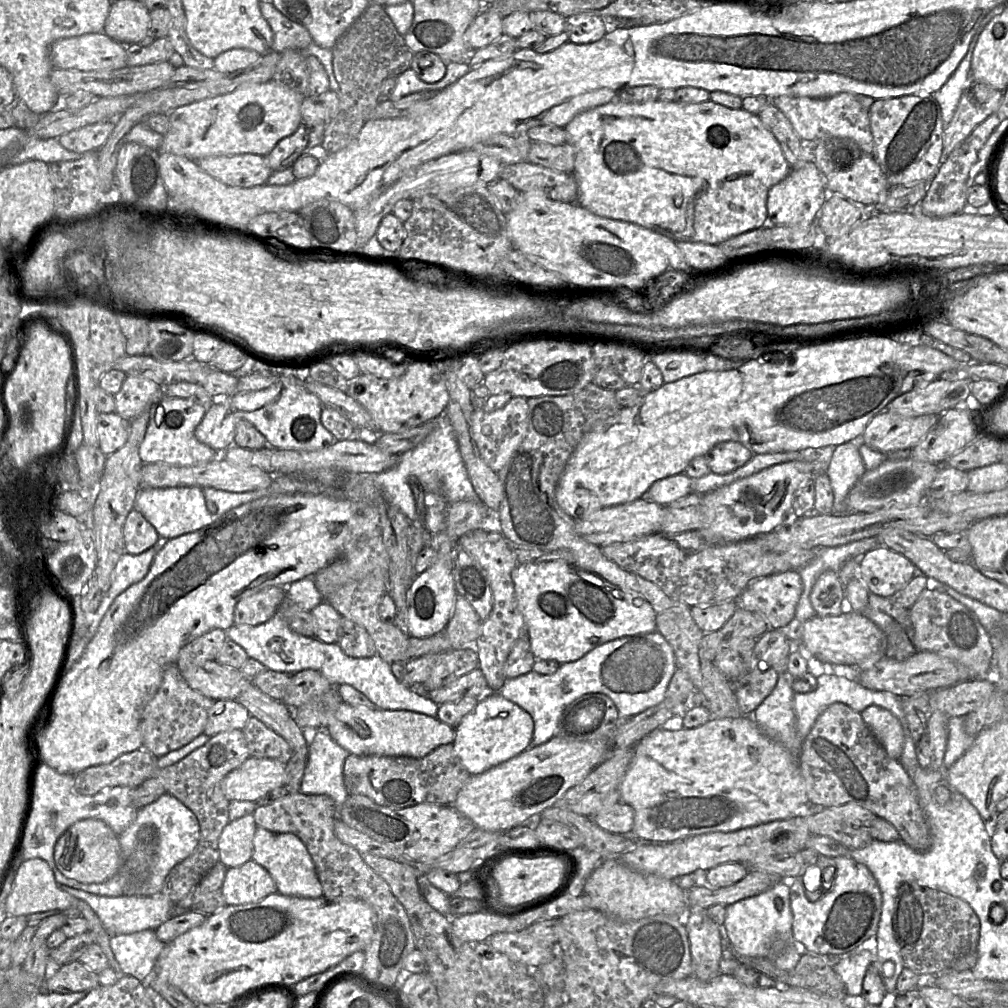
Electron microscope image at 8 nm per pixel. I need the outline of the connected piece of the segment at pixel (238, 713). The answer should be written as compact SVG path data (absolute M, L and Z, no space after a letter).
M217 700L208 711L203 734L212 737L229 730L242 730L250 716L248 710L236 700Z

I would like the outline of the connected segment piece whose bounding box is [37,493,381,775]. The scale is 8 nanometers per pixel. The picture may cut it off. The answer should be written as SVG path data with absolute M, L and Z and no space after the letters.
M295 493L258 498L229 510L208 526L168 540L165 546L155 555L147 575L140 582L131 585L116 597L104 615L96 633L87 644L84 653L67 671L54 699L52 721L37 736L43 763L59 773L76 775L89 767L109 764L121 755L141 749L140 722L142 712L160 687L164 671L168 666L176 664L179 651L185 645L213 629L226 631L233 626L234 609L240 600L272 586L286 587L304 577L313 577L320 569L344 556L359 540L379 535L381 535L381 529L378 513L376 517L365 517L357 511L352 501L348 499L331 497L327 494Z

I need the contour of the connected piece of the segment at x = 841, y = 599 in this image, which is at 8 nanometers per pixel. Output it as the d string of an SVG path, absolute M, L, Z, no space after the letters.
M823 572L810 593L811 605L818 616L839 615L846 607L844 585L839 580L837 572Z

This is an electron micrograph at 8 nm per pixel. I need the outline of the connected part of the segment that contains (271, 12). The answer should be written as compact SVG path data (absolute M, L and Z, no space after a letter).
M260 1L259 7L273 31L272 51L282 53L287 49L294 49L305 58L315 56L325 69L330 90L338 93L339 84L334 76L332 49L319 47L304 26L285 17L272 3Z

